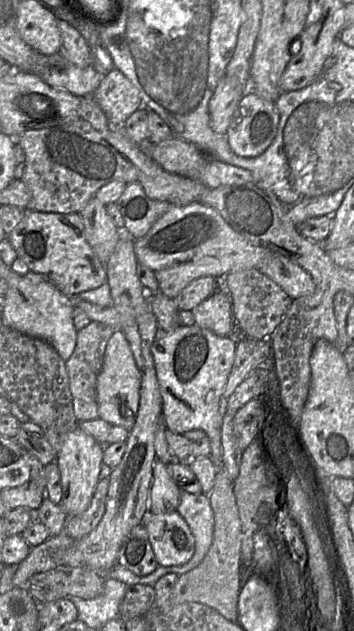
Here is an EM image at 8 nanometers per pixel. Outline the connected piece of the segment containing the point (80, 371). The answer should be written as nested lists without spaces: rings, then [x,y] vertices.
[[[91,321],[86,327],[77,331],[75,349],[65,362],[65,366],[69,378],[74,414],[78,421],[99,418],[96,397],[97,378],[103,365],[107,343],[114,332],[115,330],[112,327],[97,321]]]

